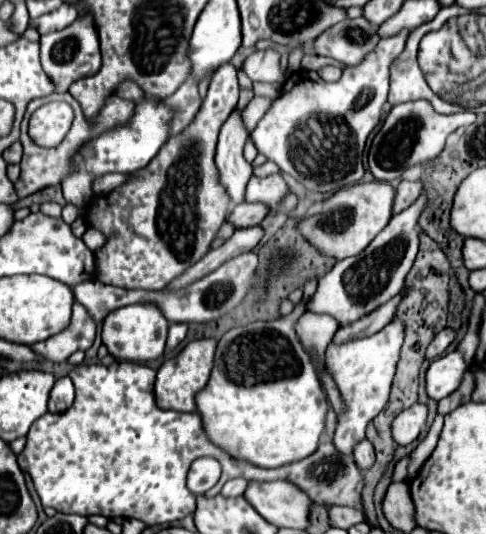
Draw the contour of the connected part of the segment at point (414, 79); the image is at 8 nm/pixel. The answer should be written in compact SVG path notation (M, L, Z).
M422 26L418 30L412 30L408 34L406 46L402 50L402 54L392 62L390 66L390 94L388 94L388 102L390 104L400 104L400 102L408 102L408 100L418 100L418 98L428 98L434 106L436 112L442 114L454 114L456 106L450 102L444 102L440 96L436 96L430 86L424 80L422 70L418 68L418 44L422 40L422 36L428 30Z

